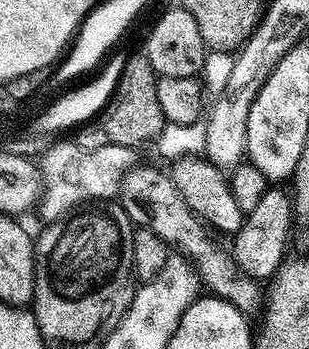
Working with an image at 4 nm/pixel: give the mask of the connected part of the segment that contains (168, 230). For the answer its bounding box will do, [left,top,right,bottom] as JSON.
[118,164,261,316]

